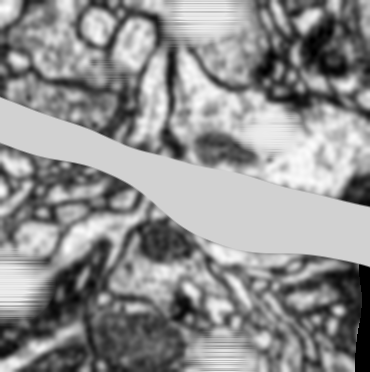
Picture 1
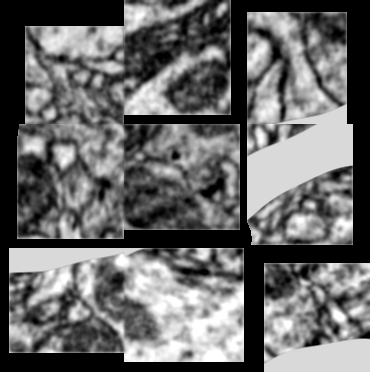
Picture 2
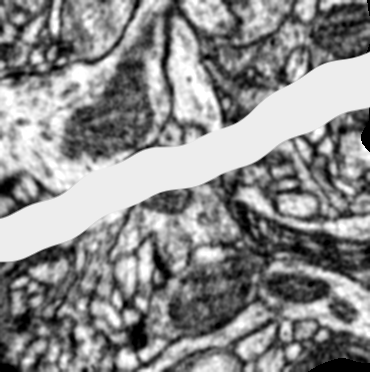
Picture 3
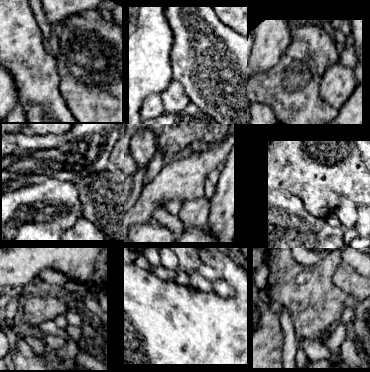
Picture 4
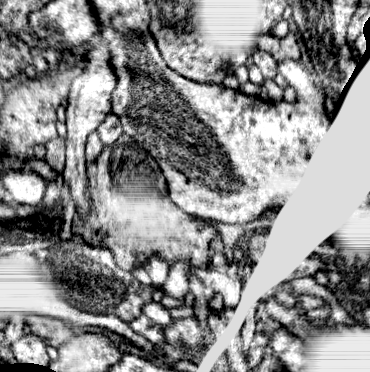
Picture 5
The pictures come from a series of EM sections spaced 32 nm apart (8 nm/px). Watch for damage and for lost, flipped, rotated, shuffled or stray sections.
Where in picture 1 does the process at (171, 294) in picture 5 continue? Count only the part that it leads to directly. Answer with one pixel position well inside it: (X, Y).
(218, 309)

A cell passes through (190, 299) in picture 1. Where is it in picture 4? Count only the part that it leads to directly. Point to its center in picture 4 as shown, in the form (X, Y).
(348, 214)

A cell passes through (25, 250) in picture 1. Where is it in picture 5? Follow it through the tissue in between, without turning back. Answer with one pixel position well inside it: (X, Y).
(25, 188)

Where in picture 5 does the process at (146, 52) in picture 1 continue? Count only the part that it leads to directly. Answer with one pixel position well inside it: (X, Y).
(70, 21)

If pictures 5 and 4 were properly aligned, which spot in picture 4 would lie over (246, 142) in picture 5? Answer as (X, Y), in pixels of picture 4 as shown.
(167, 327)

